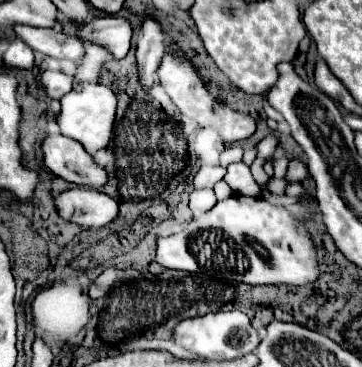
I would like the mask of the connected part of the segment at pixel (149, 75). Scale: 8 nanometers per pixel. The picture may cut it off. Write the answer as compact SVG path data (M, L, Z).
M144 19L142 35L138 39L138 49L136 49L138 75L144 91L150 91L150 87L154 85L154 77L162 57L164 57L164 35L160 31L160 25L154 19Z

